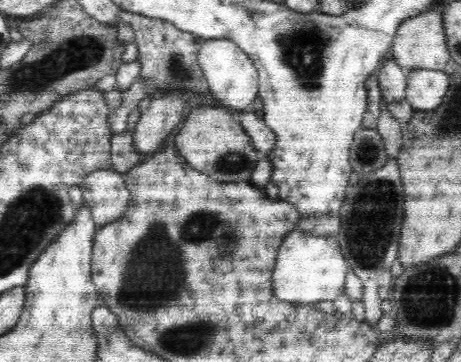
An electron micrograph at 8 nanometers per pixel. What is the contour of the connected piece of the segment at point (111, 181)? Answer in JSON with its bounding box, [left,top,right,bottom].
[83,169,131,228]

